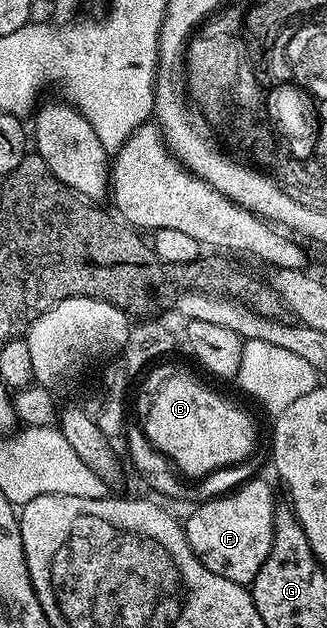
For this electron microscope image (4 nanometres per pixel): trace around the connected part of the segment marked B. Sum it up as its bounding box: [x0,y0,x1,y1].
[144,372,254,480]

